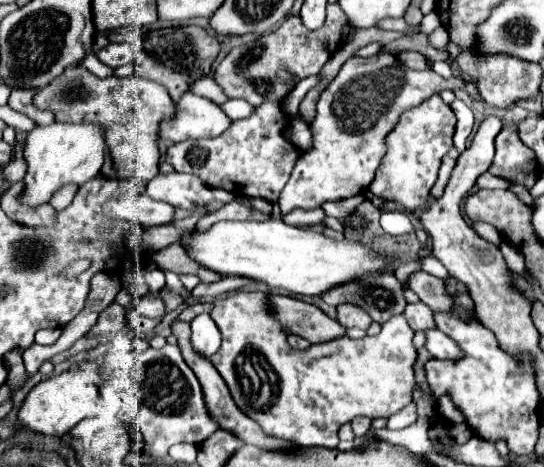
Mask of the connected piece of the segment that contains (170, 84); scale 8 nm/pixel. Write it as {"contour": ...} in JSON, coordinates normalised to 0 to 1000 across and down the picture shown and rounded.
{"contour":[[[360,54],[254,62],[254,75],[257,75],[261,96],[246,126],[250,161],[301,182],[320,221],[327,221],[327,212],[342,195],[349,195],[353,173],[386,161],[390,135],[404,113],[404,92],[379,62],[360,58]]]}

